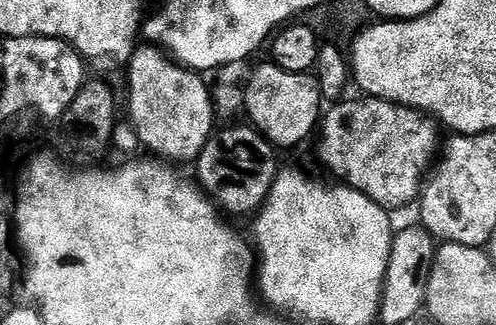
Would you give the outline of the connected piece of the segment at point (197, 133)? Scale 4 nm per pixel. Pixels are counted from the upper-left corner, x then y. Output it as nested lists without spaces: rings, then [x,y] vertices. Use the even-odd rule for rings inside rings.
[[[153,44],[140,45],[130,57],[127,67],[129,67],[129,112],[133,120],[133,126],[136,129],[135,132],[138,138],[141,140],[142,144],[153,151],[150,153],[153,153],[154,155],[157,155],[158,157],[171,162],[177,162],[173,160],[189,160],[189,162],[194,161],[199,157],[202,148],[204,148],[205,144],[213,135],[217,124],[212,91],[210,86],[208,87],[204,81],[205,78],[200,73],[197,73],[196,71],[188,69],[184,65],[177,63],[170,55],[168,55],[167,52],[165,52],[164,49],[161,49],[160,47],[157,47]]]

